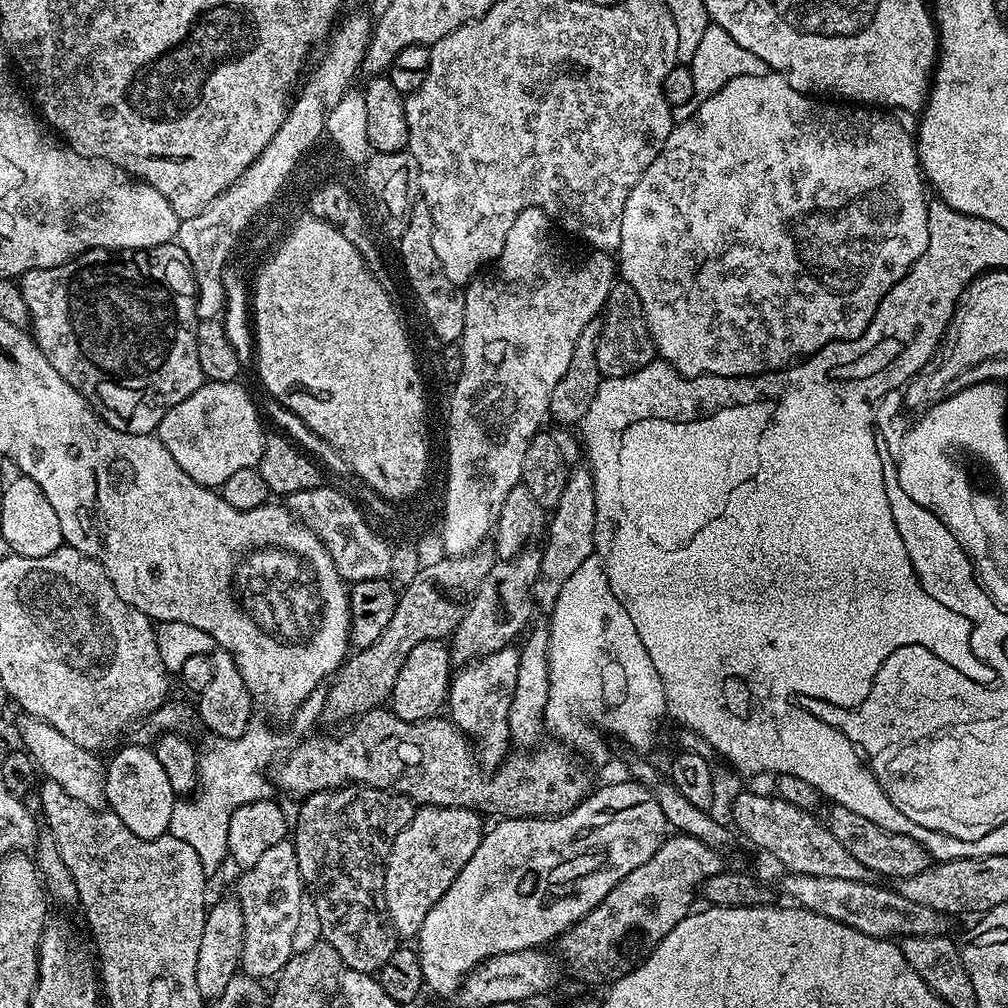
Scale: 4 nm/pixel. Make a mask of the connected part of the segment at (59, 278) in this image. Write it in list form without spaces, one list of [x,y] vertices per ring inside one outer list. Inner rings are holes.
[[[176,242],[159,244],[147,250],[113,250],[111,248],[91,248],[77,256],[75,260],[68,260],[53,268],[35,268],[25,272],[19,277],[18,283],[22,290],[22,298],[26,298],[28,307],[28,319],[30,321],[30,335],[36,341],[36,346],[46,354],[46,362],[82,394],[82,398],[96,411],[100,419],[105,420],[114,430],[134,434],[135,436],[146,436],[155,433],[162,418],[173,408],[178,406],[194,390],[205,383],[202,374],[202,366],[198,366],[198,350],[196,349],[196,282],[195,274],[192,272],[190,259],[186,251],[182,250]]]

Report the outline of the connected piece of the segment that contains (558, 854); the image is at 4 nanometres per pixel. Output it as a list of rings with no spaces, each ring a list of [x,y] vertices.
[[[631,778],[621,784],[608,784],[584,797],[573,812],[551,818],[500,818],[492,829],[480,837],[478,850],[470,854],[470,862],[454,878],[450,890],[426,914],[418,937],[425,989],[436,996],[455,997],[461,982],[483,960],[498,954],[510,954],[527,948],[548,946],[573,928],[630,870],[638,870],[642,862],[659,849],[669,831],[662,806],[642,785]]]

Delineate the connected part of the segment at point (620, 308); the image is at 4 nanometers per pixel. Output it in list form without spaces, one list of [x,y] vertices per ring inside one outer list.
[[[622,278],[617,279],[604,304],[600,337],[596,343],[596,361],[601,377],[625,376],[637,368],[652,363],[657,356],[656,344],[646,326],[642,302],[638,302],[634,286],[630,286]]]

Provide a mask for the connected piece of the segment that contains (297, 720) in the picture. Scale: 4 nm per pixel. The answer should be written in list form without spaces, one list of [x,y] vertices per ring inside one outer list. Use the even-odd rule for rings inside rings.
[[[322,686],[311,691],[290,714],[291,722],[285,734],[275,734],[260,716],[256,716],[237,739],[213,737],[211,743],[201,749],[197,789],[188,799],[177,799],[174,810],[171,811],[168,832],[193,847],[205,871],[212,872],[227,859],[229,822],[234,810],[246,802],[266,800],[273,795],[273,783],[268,783],[264,774],[266,766],[280,750],[292,751],[315,729],[314,724],[319,723],[322,717],[326,694],[327,689]]]

